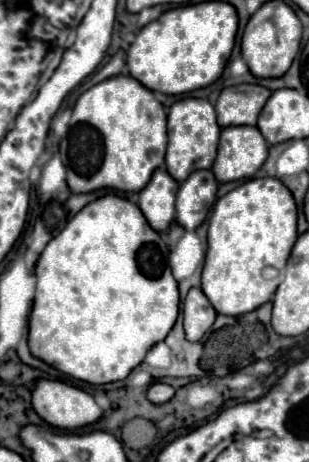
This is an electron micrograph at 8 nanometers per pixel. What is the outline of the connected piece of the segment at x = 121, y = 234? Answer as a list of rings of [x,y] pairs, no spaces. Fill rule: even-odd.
[[[107,194],[103,198],[97,198],[95,202],[87,204],[75,218],[71,218],[67,222],[67,226],[63,228],[63,232],[59,236],[55,236],[55,240],[51,240],[51,244],[47,244],[47,248],[43,250],[43,254],[39,256],[39,262],[35,266],[35,278],[37,278],[37,292],[35,292],[35,300],[33,300],[33,312],[31,312],[31,320],[29,320],[29,348],[31,354],[39,360],[43,360],[45,364],[57,368],[59,372],[63,372],[77,380],[85,381],[94,386],[100,386],[106,383],[125,380],[127,374],[139,366],[147,354],[147,350],[165,340],[165,336],[169,334],[169,330],[173,328],[177,314],[179,314],[179,290],[177,290],[177,282],[171,274],[169,262],[167,262],[167,254],[169,248],[165,244],[165,240],[161,238],[159,232],[155,232],[145,216],[139,212],[137,204],[119,198],[115,194]]]

